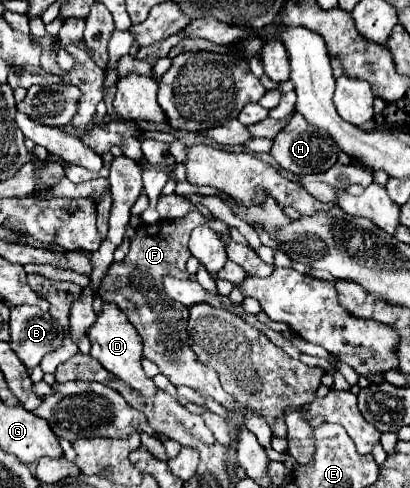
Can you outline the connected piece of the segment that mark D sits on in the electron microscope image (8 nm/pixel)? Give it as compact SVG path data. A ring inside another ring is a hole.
M103 304L101 314L97 316L97 322L89 328L89 340L91 340L91 356L113 376L123 380L127 386L131 386L137 394L151 398L157 394L157 386L151 378L145 376L141 368L141 338L133 326L129 326L129 320L115 304Z

